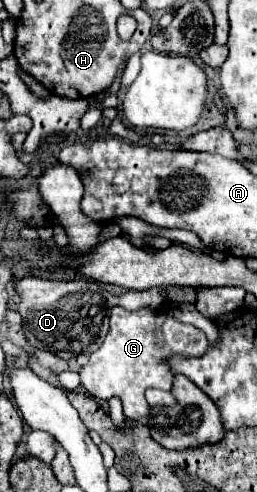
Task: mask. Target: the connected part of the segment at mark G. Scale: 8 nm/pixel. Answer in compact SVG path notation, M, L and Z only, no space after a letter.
M113 307L111 311L111 327L103 341L103 345L91 355L89 363L83 365L79 371L81 377L81 391L89 397L95 397L99 403L109 401L111 397L121 399L123 413L129 423L143 423L151 407L147 405L143 393L149 387L171 391L173 385L173 371L167 361L173 355L181 357L203 357L209 349L207 337L201 329L177 321L173 315L163 313L163 343L157 343L157 317L163 309L141 307L137 311L127 311L123 307Z

